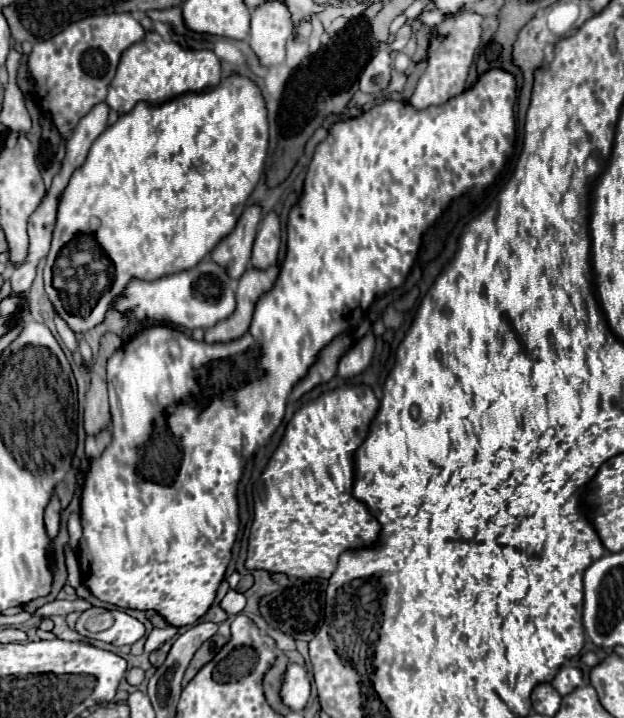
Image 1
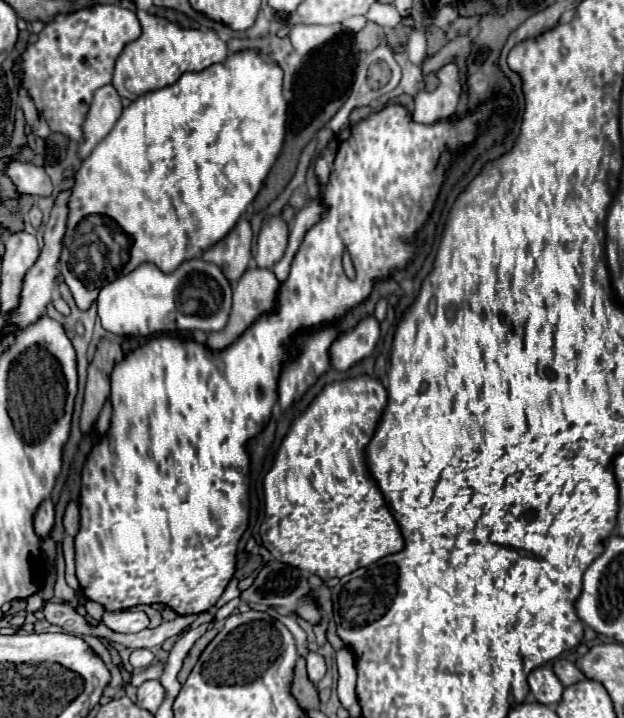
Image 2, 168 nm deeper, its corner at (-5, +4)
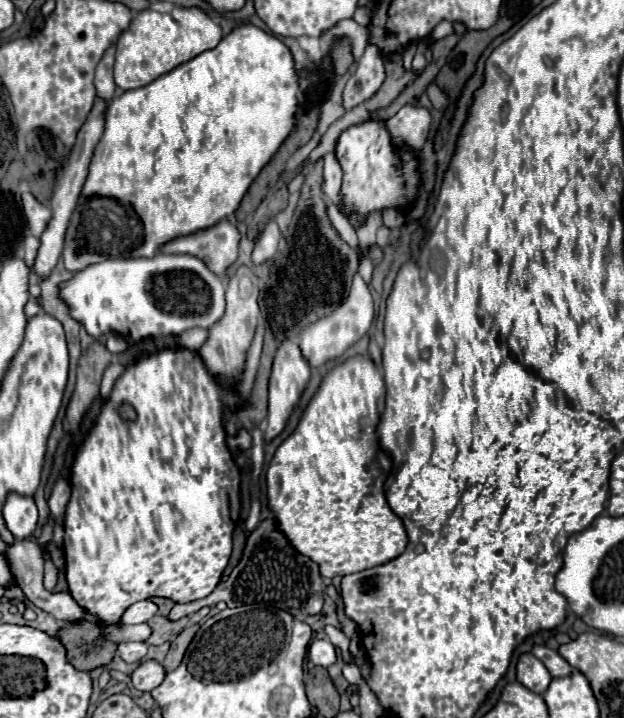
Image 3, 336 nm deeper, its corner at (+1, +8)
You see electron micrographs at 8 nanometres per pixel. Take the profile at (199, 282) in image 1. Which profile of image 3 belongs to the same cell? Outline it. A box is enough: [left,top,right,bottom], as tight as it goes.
[58,255,224,341]

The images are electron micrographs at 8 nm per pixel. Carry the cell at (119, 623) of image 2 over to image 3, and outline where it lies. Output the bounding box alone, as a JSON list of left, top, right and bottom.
[122,601,158,625]

